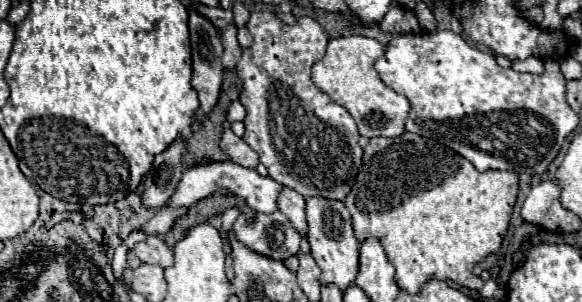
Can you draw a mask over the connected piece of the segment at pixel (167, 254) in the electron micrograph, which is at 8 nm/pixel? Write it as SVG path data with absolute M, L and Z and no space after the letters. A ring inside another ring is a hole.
M148 236L144 242L134 244L132 250L146 264L158 264L162 268L170 268L174 264L172 250L164 244L162 236Z

